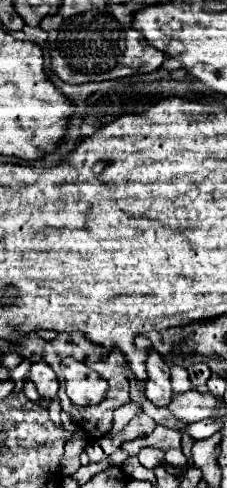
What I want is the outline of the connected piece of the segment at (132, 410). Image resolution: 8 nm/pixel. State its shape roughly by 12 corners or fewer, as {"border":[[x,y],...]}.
{"border":[[134,401],[122,405],[114,413],[110,433],[124,427],[138,411]]}

